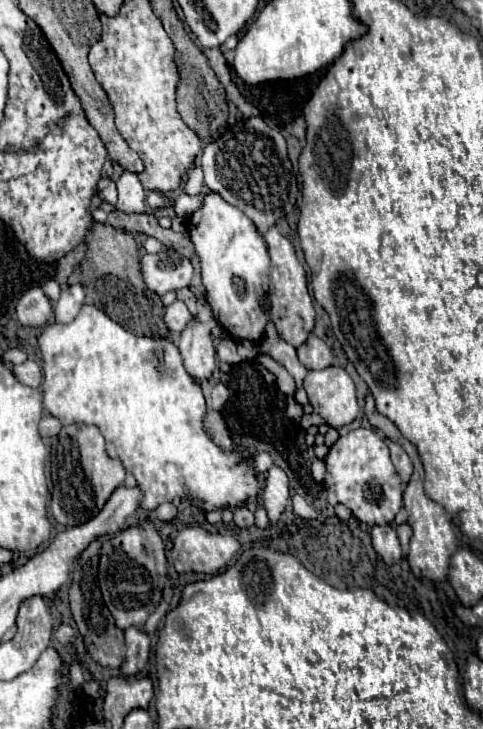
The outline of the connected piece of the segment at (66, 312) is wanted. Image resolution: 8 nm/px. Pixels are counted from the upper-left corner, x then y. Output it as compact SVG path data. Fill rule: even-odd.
M76 284L66 288L60 294L60 300L54 304L54 318L56 322L72 322L84 304L84 286Z

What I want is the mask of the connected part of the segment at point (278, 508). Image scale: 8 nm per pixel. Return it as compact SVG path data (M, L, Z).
M274 466L268 470L268 484L264 488L264 508L268 512L268 518L270 518L270 524L276 524L284 506L286 506L286 500L290 496L290 486L288 486L288 476L286 472L280 468L280 466Z

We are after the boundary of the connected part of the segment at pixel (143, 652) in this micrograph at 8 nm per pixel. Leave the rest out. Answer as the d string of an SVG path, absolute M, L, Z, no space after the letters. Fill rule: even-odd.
M128 628L126 632L126 660L120 666L124 676L138 674L150 656L150 636L142 628Z

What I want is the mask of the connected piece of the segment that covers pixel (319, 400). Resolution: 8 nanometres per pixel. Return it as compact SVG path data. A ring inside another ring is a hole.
M340 366L310 370L304 378L304 390L314 412L326 418L332 428L346 426L358 416L354 382Z

